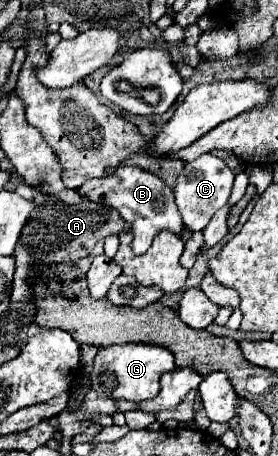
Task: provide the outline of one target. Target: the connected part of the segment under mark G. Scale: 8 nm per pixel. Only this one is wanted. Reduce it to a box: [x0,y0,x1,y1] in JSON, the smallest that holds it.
[90,343,176,401]

